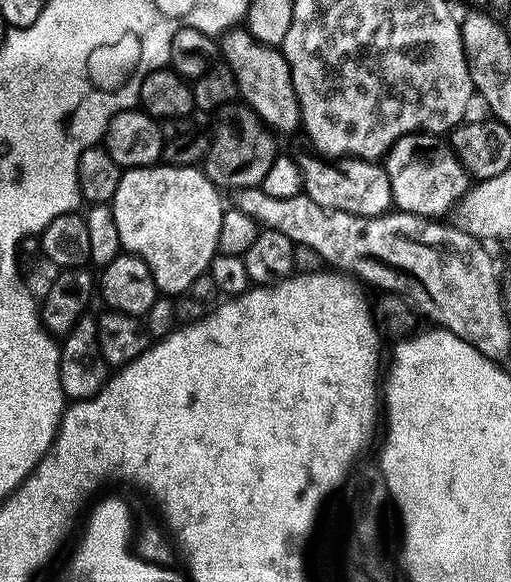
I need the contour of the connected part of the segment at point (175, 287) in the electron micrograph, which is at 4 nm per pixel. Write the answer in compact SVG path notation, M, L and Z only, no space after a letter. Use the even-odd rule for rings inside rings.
M159 163L148 168L128 168L123 171L120 186L112 201L116 230L120 230L120 242L129 255L140 257L152 270L159 293L174 298L189 293L196 278L207 275L212 258L218 255L220 218L224 211L223 193L213 184L201 167L177 168Z

